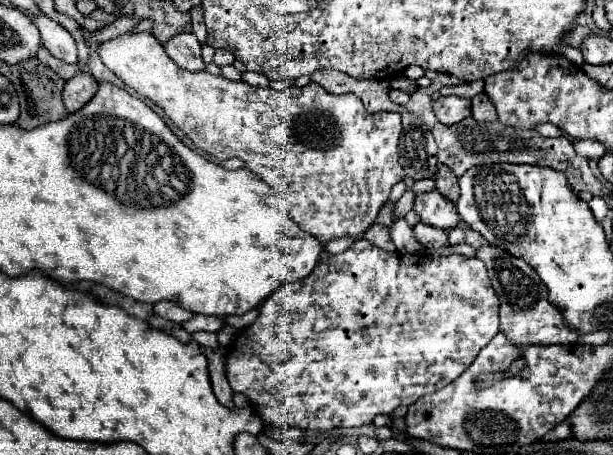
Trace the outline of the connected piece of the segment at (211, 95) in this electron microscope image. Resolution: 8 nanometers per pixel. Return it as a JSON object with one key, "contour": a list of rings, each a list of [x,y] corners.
{"contour":[[[129,32],[103,42],[99,46],[99,56],[125,86],[155,102],[199,150],[219,162],[241,158],[251,172],[275,188],[277,196],[285,202],[281,204],[281,210],[285,208],[299,228],[315,236],[321,244],[343,236],[361,238],[373,226],[381,206],[389,200],[391,188],[405,178],[397,150],[401,116],[397,112],[371,114],[355,94],[329,94],[315,82],[303,88],[289,86],[289,90],[279,92],[275,88],[255,88],[247,82],[231,82],[205,70],[187,72],[165,54],[165,48],[149,32]]]}

